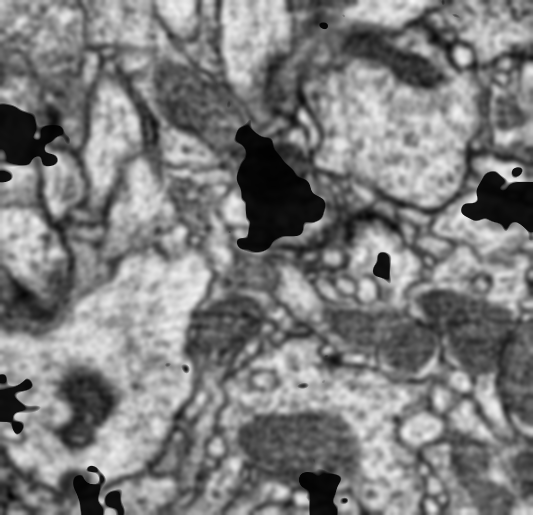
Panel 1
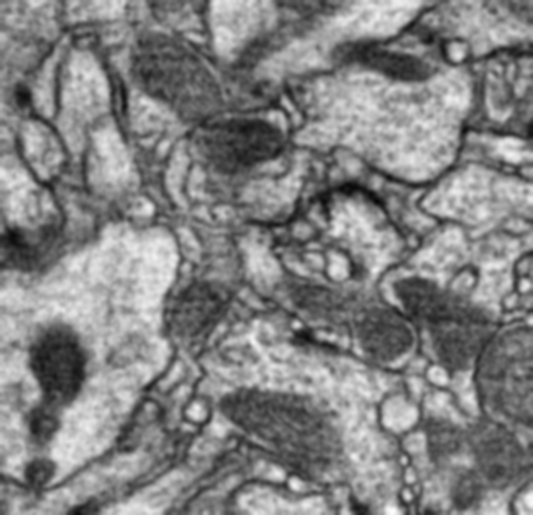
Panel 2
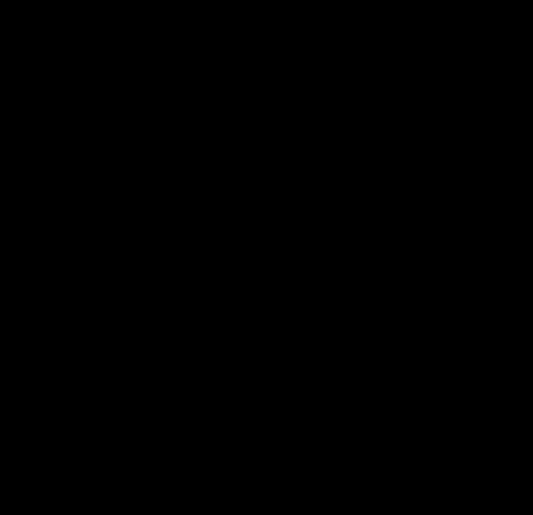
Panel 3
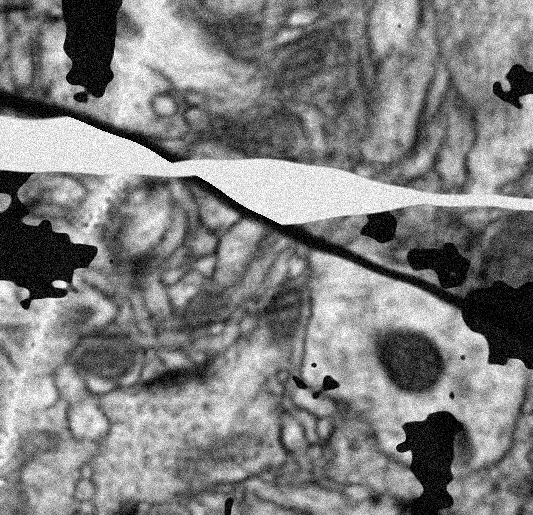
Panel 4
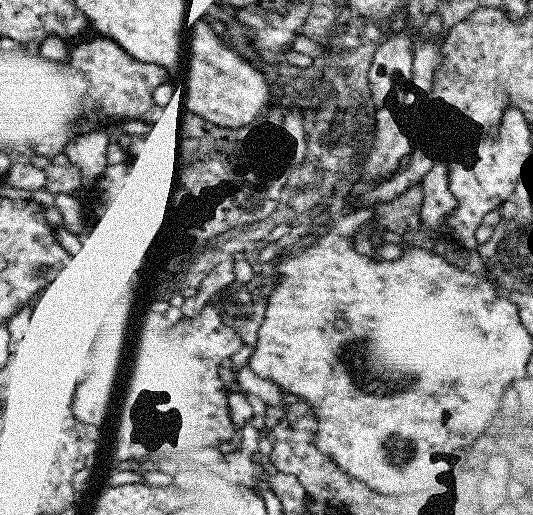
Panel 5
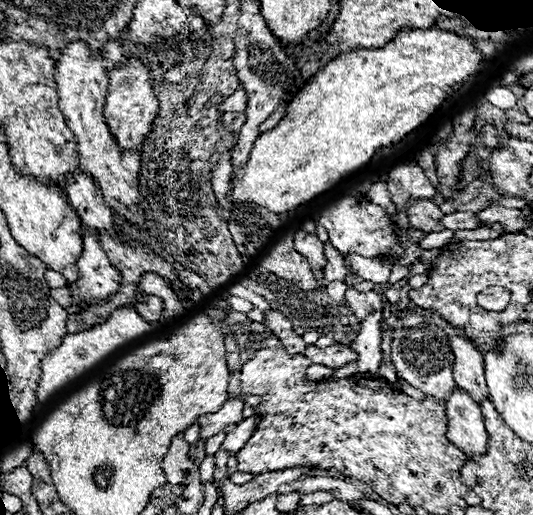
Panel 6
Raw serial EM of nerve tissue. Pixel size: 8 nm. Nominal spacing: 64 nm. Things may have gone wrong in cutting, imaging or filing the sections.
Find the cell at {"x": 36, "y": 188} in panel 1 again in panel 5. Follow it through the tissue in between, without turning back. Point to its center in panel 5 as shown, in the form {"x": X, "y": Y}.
{"x": 483, "y": 63}

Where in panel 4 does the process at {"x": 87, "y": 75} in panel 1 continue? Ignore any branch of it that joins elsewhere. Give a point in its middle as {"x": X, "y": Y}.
{"x": 441, "y": 78}

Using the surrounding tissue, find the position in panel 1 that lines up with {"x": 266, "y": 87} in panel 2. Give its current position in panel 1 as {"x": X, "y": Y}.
{"x": 284, "y": 103}

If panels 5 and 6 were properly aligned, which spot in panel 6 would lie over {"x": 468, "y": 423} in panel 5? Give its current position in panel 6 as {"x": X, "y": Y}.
{"x": 52, "y": 442}

